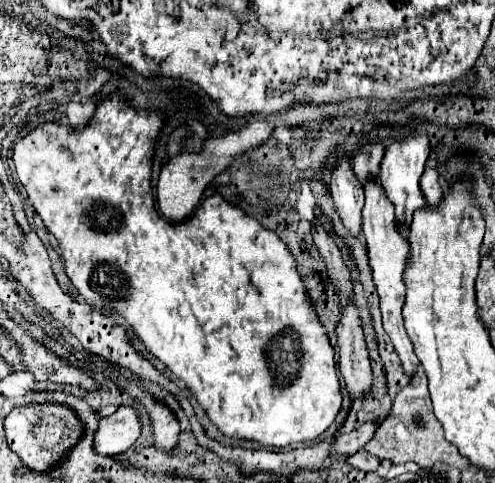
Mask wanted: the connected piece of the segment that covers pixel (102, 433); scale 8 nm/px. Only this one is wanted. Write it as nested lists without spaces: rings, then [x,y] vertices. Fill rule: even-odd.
[[[120,407],[116,413],[102,417],[94,433],[92,447],[98,455],[116,455],[126,451],[140,435],[140,421],[132,407]]]

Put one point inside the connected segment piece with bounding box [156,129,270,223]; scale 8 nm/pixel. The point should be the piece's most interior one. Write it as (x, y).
(183, 179)

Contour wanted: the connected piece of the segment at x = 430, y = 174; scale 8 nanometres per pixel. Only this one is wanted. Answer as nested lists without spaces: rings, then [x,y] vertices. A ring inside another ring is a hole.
[[[432,165],[426,167],[424,177],[420,179],[420,187],[424,189],[424,197],[428,197],[428,203],[430,203],[430,207],[434,207],[434,209],[438,209],[440,201],[444,199],[444,189],[442,189],[442,185],[440,185],[440,179],[442,179],[442,177],[440,177],[438,169],[432,167]]]

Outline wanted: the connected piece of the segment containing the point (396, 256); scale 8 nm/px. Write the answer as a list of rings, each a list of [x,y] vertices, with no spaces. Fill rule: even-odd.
[[[376,181],[368,183],[364,187],[366,193],[366,205],[362,211],[362,235],[366,239],[366,247],[368,247],[368,257],[370,257],[370,267],[374,273],[374,285],[378,289],[380,295],[380,311],[382,311],[382,323],[384,323],[384,331],[388,333],[388,337],[394,343],[394,349],[402,361],[404,373],[408,377],[414,377],[418,371],[418,357],[414,355],[412,343],[408,339],[408,333],[404,329],[404,317],[402,317],[402,307],[404,307],[404,297],[406,297],[406,283],[404,283],[404,271],[408,265],[408,257],[410,257],[410,245],[404,237],[400,237],[400,233],[396,233],[396,225],[392,225],[392,205],[388,205],[388,199],[384,197],[384,191],[380,189],[380,185]]]

